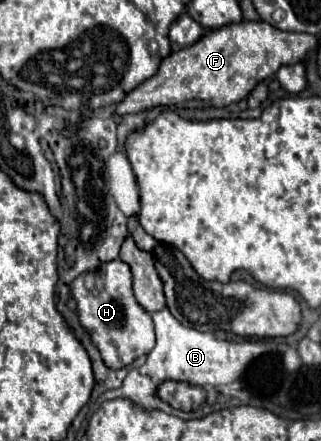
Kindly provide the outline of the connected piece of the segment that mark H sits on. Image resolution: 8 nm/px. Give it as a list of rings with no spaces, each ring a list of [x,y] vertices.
[[[114,259],[102,263],[96,271],[92,271],[92,275],[94,281],[84,281],[84,275],[72,281],[72,295],[78,305],[80,323],[90,333],[94,345],[98,345],[106,365],[110,369],[120,369],[154,347],[154,321],[152,315],[136,301],[132,293],[132,271],[124,261]]]

